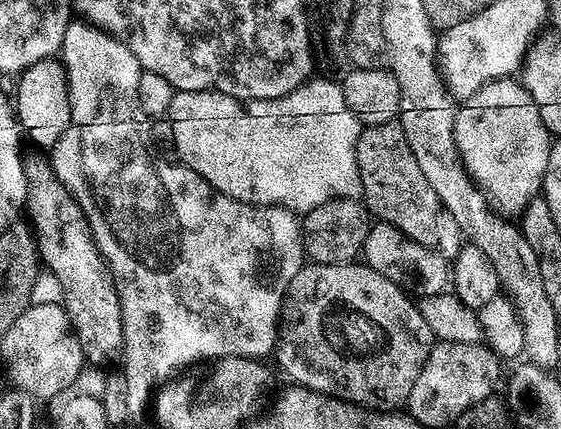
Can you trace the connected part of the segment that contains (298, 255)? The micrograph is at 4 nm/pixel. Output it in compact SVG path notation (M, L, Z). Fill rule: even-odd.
M86 19L71 20L70 26L64 31L64 43L60 50L60 60L66 68L66 87L70 92L70 122L64 135L55 143L49 154L48 164L54 170L54 176L70 193L74 202L82 209L87 224L90 225L90 234L110 269L114 286L120 299L122 308L122 339L124 342L124 358L126 357L126 371L124 371L125 391L131 410L138 411L146 404L151 404L154 384L169 382L177 378L181 369L194 365L197 361L213 363L219 357L253 357L266 359L266 356L275 352L278 343L278 327L282 315L282 300L286 298L286 288L292 279L301 270L304 264L302 252L302 227L299 218L291 209L282 205L249 205L243 201L232 199L223 193L215 193L214 188L207 181L196 175L188 166L175 163L173 160L161 161L152 150L150 140L151 118L140 107L140 79L143 68L128 51L123 41L117 41L111 33L90 23Z

